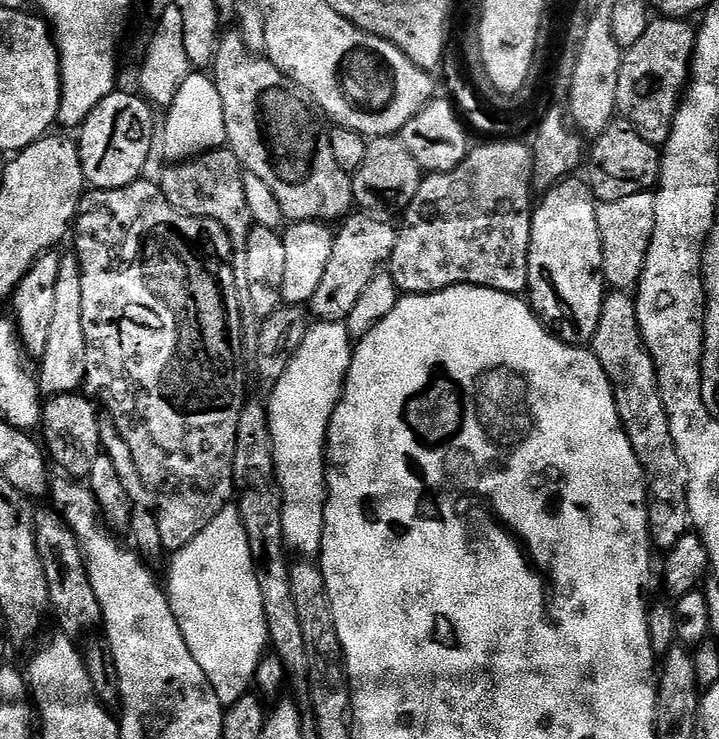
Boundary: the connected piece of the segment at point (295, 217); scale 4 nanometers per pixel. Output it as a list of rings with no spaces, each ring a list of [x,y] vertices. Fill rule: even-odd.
[[[236,30],[225,31],[221,35],[220,45],[216,47],[214,81],[222,98],[222,109],[225,110],[227,147],[247,171],[258,174],[258,178],[270,186],[274,198],[278,198],[278,206],[282,206],[285,221],[343,221],[354,208],[352,176],[343,172],[338,162],[334,162],[330,124],[314,98],[290,77],[284,76],[282,70],[275,68],[263,55],[251,52]]]

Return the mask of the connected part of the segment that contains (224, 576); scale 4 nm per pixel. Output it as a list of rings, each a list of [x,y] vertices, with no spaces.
[[[235,506],[223,508],[210,522],[210,526],[206,526],[206,530],[202,530],[202,534],[194,538],[194,542],[180,549],[171,559],[166,591],[170,606],[174,610],[174,618],[182,630],[182,638],[186,638],[186,646],[190,646],[194,662],[202,666],[202,674],[206,674],[221,705],[238,702],[238,698],[246,695],[255,681],[260,659],[266,654],[270,641],[262,610],[262,590],[258,590],[256,567],[250,554],[246,526],[242,526],[242,518]]]

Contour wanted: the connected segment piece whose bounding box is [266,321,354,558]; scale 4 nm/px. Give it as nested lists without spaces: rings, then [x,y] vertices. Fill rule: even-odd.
[[[319,321],[311,325],[285,374],[273,385],[270,402],[266,404],[277,484],[283,502],[285,545],[292,550],[297,548],[299,555],[304,558],[320,555],[324,533],[324,501],[327,499],[329,420],[340,401],[349,366],[352,365],[353,351],[352,335],[343,321]]]

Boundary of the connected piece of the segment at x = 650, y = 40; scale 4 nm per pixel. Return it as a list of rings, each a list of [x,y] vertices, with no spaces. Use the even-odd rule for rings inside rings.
[[[656,18],[646,26],[646,34],[623,53],[618,74],[617,113],[646,138],[662,146],[670,138],[672,123],[684,90],[688,86],[692,56],[696,52],[697,29],[684,18]]]

